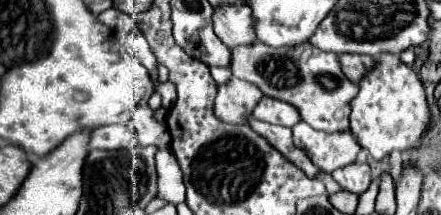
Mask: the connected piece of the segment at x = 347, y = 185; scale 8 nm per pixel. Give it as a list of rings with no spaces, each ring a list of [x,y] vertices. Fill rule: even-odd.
[[[361,162],[349,164],[347,168],[339,168],[331,176],[341,186],[341,190],[353,192],[357,196],[361,196],[371,184],[371,170],[367,164],[361,164]]]

